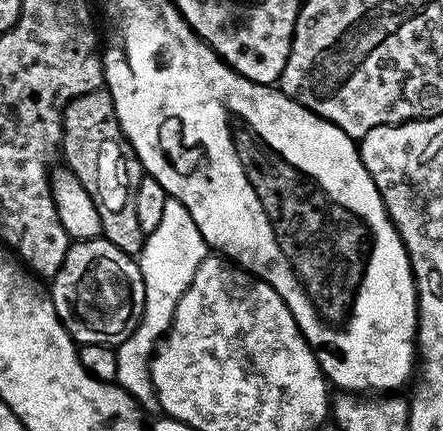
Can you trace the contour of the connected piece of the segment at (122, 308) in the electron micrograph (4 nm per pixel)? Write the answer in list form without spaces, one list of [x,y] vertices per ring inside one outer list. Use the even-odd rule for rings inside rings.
[[[104,236],[90,241],[73,241],[69,246],[63,267],[51,279],[51,292],[55,311],[63,327],[78,346],[108,345],[116,347],[128,339],[141,326],[141,316],[145,313],[145,284],[140,264],[130,254],[124,253],[115,243],[105,240]]]

